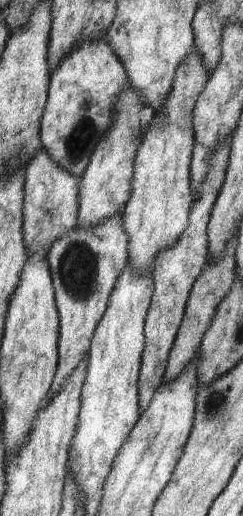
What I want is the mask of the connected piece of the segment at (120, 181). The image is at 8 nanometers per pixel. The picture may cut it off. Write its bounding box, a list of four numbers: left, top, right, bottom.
[77,85,156,228]

